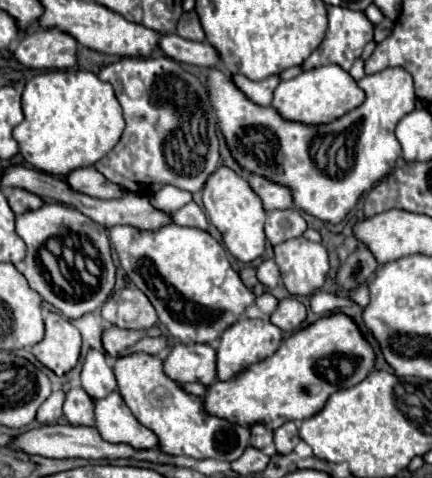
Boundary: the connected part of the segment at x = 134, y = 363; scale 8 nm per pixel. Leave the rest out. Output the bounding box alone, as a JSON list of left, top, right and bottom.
[114,354,250,462]

